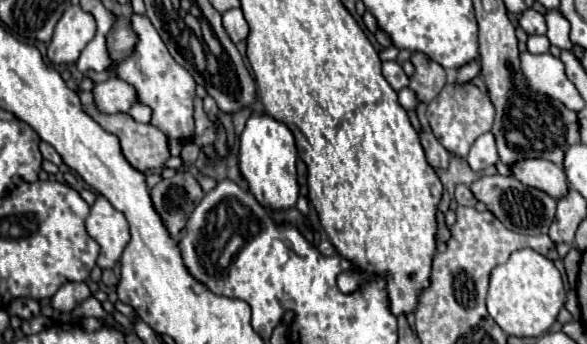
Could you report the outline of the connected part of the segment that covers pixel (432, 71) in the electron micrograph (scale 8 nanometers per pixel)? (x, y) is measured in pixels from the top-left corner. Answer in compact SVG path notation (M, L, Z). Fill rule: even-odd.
M419 51L411 55L411 63L415 65L415 73L411 77L409 87L417 93L419 101L429 103L445 85L445 69Z

